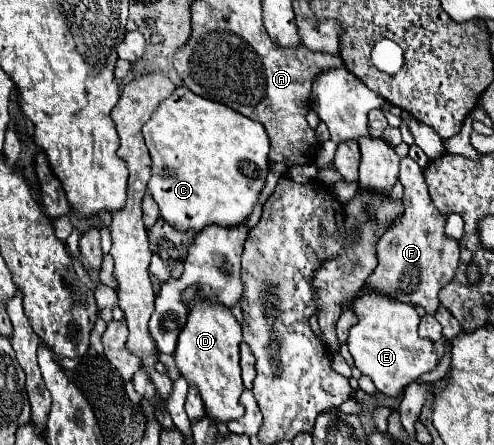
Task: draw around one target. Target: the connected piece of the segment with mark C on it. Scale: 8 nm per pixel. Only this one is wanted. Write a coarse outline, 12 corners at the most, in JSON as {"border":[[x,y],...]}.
{"border":[[182,85],[142,133],[162,219],[246,221],[270,173],[260,123]]}

